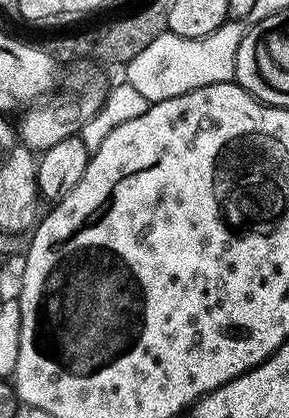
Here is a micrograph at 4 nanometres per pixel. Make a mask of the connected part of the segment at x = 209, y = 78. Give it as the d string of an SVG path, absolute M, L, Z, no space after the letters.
M228 18L205 37L180 37L165 30L126 65L126 83L134 86L142 98L154 104L166 98L178 98L202 86L233 83L236 79L238 46L242 46L242 38L248 29L249 25L245 21Z

